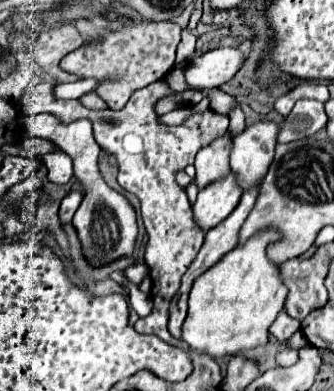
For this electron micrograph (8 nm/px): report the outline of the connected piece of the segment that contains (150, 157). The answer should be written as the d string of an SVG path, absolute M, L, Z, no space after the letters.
M159 80L150 83L144 89L134 91L134 97L130 97L128 103L118 111L114 109L94 111L94 109L84 107L80 101L54 99L52 83L38 83L24 93L24 97L20 99L20 109L34 111L34 113L52 113L62 123L72 123L80 117L86 117L92 121L96 143L108 153L112 153L118 161L118 183L140 199L142 219L144 219L144 227L148 233L144 259L150 269L154 309L148 317L138 319L134 329L138 333L154 333L162 341L184 349L184 341L174 339L166 329L168 303L180 287L180 277L184 275L188 265L196 259L204 243L204 233L198 227L194 227L188 195L176 183L174 173L186 167L188 163L194 163L194 157L202 147L210 145L214 139L224 135L224 131L228 129L228 117L218 115L214 111L206 111L206 113L192 115L178 127L162 125L158 123L158 115L154 113L154 103L170 93L173 91L166 81Z

